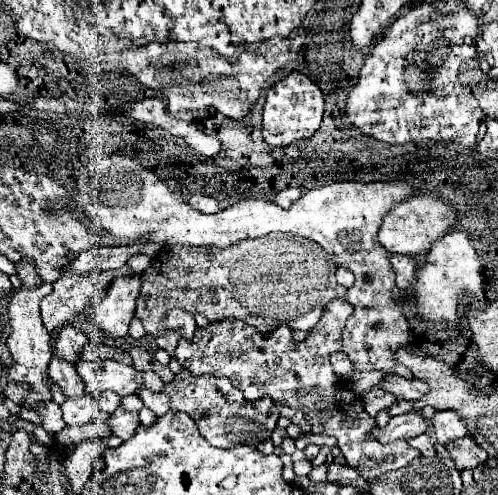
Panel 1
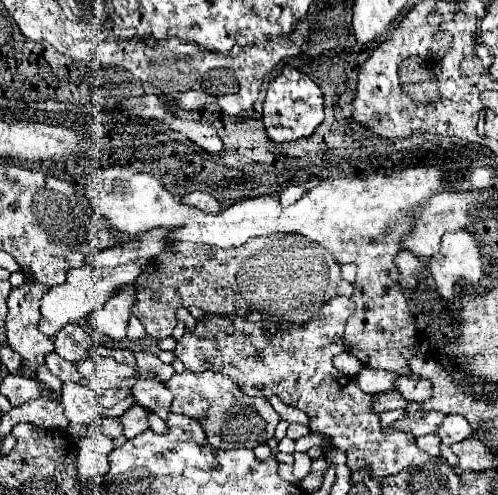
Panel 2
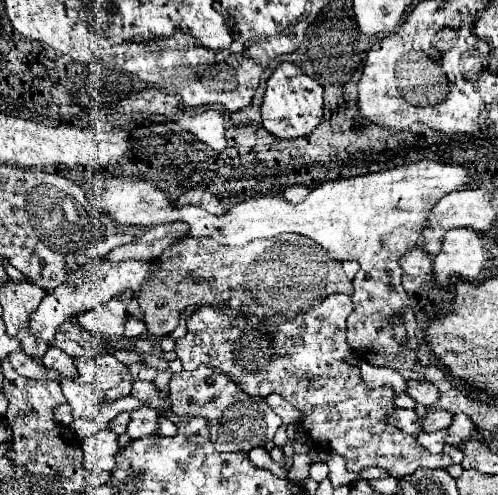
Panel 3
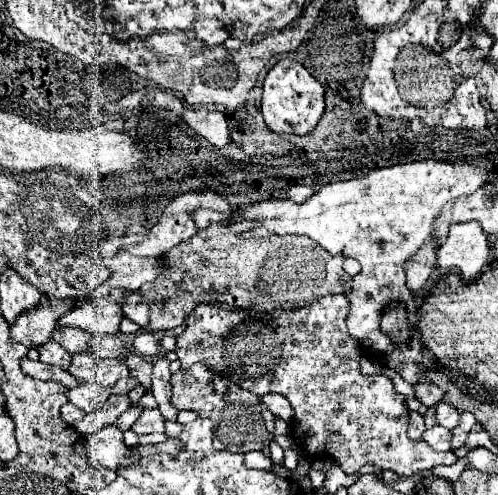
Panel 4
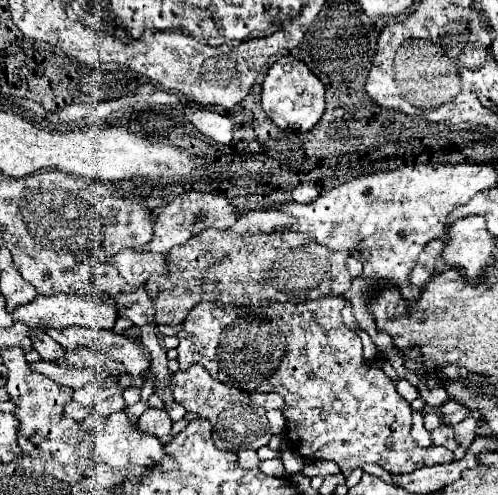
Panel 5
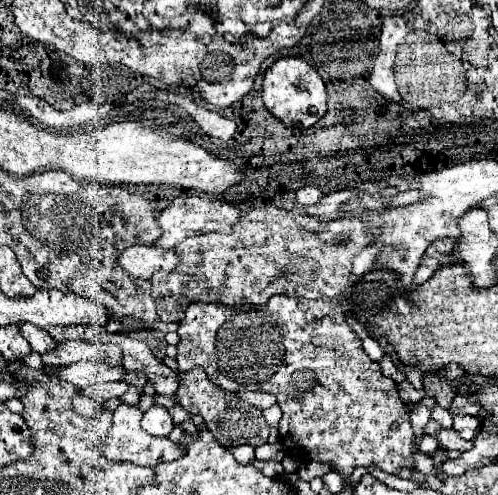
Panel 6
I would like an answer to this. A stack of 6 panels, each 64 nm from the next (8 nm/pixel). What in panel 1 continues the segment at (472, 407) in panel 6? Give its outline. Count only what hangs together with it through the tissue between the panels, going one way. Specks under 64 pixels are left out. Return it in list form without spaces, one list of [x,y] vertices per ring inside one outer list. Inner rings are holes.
[[[426,406],[422,410],[412,410],[402,416],[394,416],[384,428],[376,428],[372,434],[380,442],[392,442],[396,438],[414,438],[422,432],[428,432],[432,428],[432,418],[438,410],[432,406]]]

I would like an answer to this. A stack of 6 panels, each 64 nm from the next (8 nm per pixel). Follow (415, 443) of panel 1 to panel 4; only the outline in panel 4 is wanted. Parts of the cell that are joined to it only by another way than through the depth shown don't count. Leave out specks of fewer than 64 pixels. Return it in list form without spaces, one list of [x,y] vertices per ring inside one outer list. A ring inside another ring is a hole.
[[[434,426],[430,430],[424,432],[422,440],[432,446],[434,450],[450,450],[450,440],[452,440],[452,432],[442,428],[442,426]]]

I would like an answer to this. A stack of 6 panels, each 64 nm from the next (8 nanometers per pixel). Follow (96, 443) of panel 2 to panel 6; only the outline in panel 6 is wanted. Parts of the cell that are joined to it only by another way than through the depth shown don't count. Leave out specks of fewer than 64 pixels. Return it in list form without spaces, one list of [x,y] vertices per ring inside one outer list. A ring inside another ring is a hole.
[[[120,404],[114,410],[112,430],[108,432],[108,436],[104,438],[104,442],[100,446],[102,454],[112,462],[132,462],[136,466],[146,466],[146,468],[156,468],[156,464],[160,464],[160,462],[172,462],[172,460],[178,460],[180,456],[184,456],[186,448],[182,444],[172,442],[168,436],[150,436],[148,432],[144,432],[140,426],[142,414],[144,412],[138,408],[138,404],[134,404],[134,406]]]

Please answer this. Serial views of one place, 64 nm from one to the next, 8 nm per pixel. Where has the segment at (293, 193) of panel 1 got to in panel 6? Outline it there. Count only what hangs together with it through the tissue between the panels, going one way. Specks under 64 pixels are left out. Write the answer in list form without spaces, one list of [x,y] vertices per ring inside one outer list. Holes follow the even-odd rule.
[[[304,186],[304,188],[300,188],[300,190],[296,192],[296,200],[298,200],[298,204],[302,204],[302,206],[310,206],[310,204],[318,204],[322,194],[324,194],[324,192],[322,192],[318,186]]]

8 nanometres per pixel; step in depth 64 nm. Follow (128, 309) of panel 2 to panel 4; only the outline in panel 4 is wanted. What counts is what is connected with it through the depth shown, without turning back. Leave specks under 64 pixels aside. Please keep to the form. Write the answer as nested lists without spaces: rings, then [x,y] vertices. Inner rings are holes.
[[[112,290],[110,296],[102,298],[102,300],[84,300],[84,304],[80,304],[80,308],[72,308],[72,312],[66,312],[60,318],[58,326],[76,326],[94,334],[116,334],[122,316],[122,300],[124,300],[124,292],[122,290]]]

